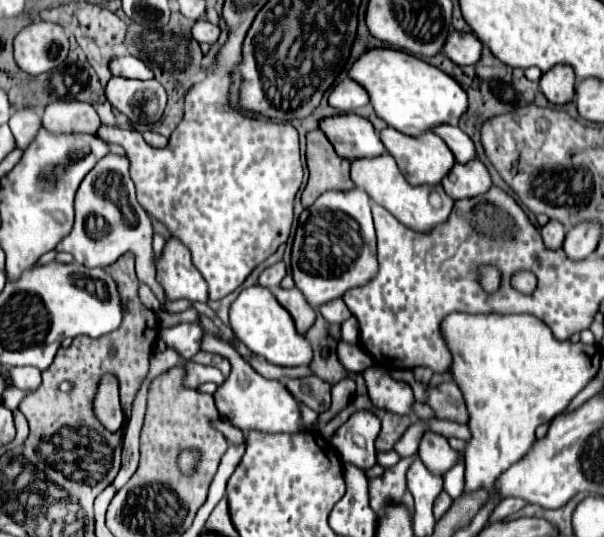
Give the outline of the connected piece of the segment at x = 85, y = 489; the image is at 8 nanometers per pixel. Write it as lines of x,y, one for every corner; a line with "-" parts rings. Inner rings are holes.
134,254
120,256
112,266
106,268
108,274
118,284
124,308
124,322
114,334
106,334
100,338
78,336
70,348
60,348
48,370
42,372
42,386
28,394
20,402
20,412
28,418
30,436
24,442
24,458
34,466
44,460
36,454
52,454
52,462
62,460
60,480
74,502
80,504
82,510
92,510
94,498
112,484
120,470
120,452
122,452
122,430
110,432
100,426
100,420
92,412
92,400
96,396
96,388
104,374
112,374
120,384
120,402
124,412
132,412
132,402
136,392
140,390
144,378
150,370
150,354
154,342
158,338
158,318
152,310
148,310
138,298
138,278
134,272
-
60,382
70,382
70,392
60,392

